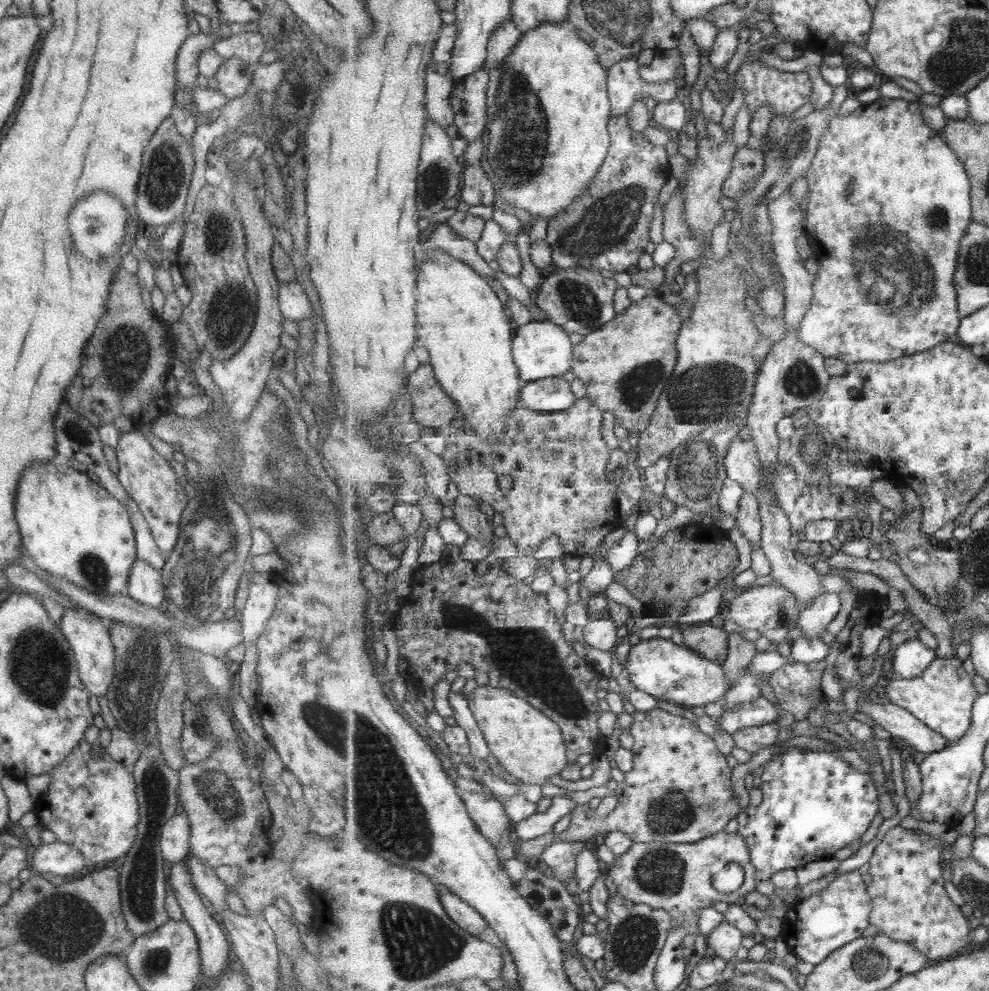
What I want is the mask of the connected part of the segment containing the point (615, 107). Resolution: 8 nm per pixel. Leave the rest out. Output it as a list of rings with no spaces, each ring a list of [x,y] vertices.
[[[638,57],[625,59],[608,69],[607,94],[611,102],[611,116],[625,115],[636,100],[651,98],[670,101],[677,98],[680,82],[657,82],[651,84],[640,73]]]

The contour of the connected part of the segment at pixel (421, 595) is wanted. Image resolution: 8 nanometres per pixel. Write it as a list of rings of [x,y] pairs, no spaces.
[[[446,555],[439,563],[420,566],[415,570],[411,594],[396,607],[399,616],[389,623],[401,644],[398,647],[401,650],[400,657],[407,657],[412,666],[408,678],[416,687],[435,686],[445,678],[446,672],[455,670],[457,664],[472,664],[475,670],[488,674],[489,685],[513,691],[560,724],[568,745],[568,766],[559,775],[564,780],[584,782],[579,756],[597,756],[606,748],[607,736],[601,732],[599,724],[605,710],[597,696],[597,684],[602,674],[578,654],[573,644],[567,643],[561,626],[562,615],[550,606],[549,595],[539,594],[531,584],[523,584],[521,579],[512,577],[504,569],[504,559],[495,559],[489,555],[486,559],[474,561]]]

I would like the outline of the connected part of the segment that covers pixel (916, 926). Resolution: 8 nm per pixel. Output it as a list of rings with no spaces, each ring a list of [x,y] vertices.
[[[909,818],[905,819],[902,823],[897,824],[891,828],[885,839],[879,842],[879,845],[875,848],[875,853],[873,854],[873,859],[869,863],[868,874],[871,875],[871,883],[869,884],[870,895],[871,895],[871,905],[873,906],[873,913],[869,922],[877,928],[877,935],[887,935],[895,940],[902,940],[905,942],[910,942],[915,945],[918,951],[925,953],[925,956],[928,956],[930,960],[941,960],[943,961],[951,960],[953,957],[958,957],[967,953],[967,946],[971,945],[971,926],[969,926],[968,918],[963,916],[963,910],[949,898],[949,894],[945,892],[945,880],[941,878],[943,876],[943,849],[947,848],[945,841],[941,841],[941,837],[933,837],[925,832],[922,832],[920,829],[916,829],[915,825],[910,821]]]

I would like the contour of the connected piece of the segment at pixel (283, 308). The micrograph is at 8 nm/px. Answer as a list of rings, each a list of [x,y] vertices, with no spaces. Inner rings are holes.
[[[296,282],[278,284],[277,302],[280,313],[289,320],[297,322],[309,316],[310,302]]]

